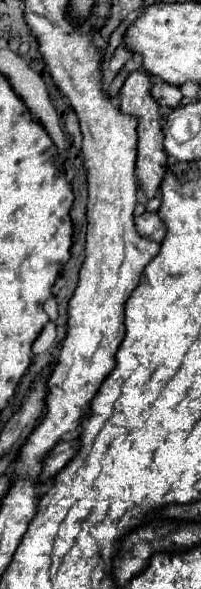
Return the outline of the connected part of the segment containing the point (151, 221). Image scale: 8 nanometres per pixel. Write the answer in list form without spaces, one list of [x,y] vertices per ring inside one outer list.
[[[145,211],[143,215],[135,217],[135,227],[137,227],[137,231],[139,231],[143,237],[149,237],[149,239],[153,239],[153,241],[157,241],[157,243],[163,241],[165,223],[163,223],[163,219],[159,217],[157,211],[155,211],[155,213]]]

